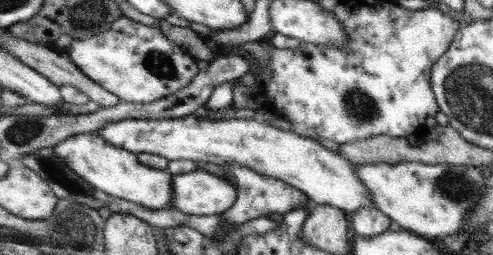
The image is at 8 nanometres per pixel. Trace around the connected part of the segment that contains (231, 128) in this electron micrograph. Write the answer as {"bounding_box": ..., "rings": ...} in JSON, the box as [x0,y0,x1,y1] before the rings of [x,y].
{"bounding_box":[94,114,375,215],"rings":[[[191,114],[179,118],[123,119],[94,131],[109,143],[141,155],[153,153],[165,159],[188,159],[192,164],[207,161],[218,165],[249,167],[261,175],[280,179],[307,194],[314,205],[341,208],[348,215],[361,208],[375,208],[369,190],[355,175],[354,164],[338,152],[325,148],[317,140],[303,137],[279,123],[224,117],[213,120]]]}

